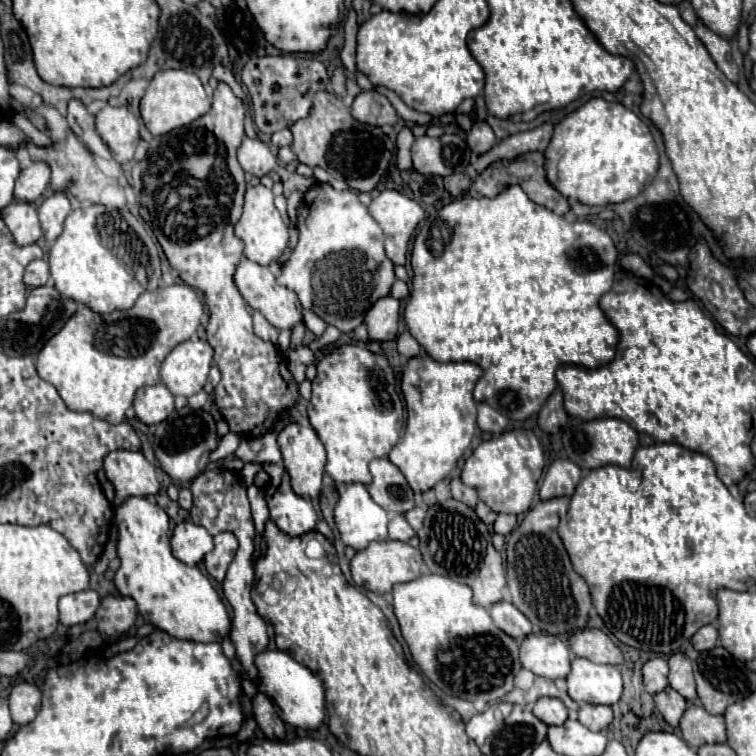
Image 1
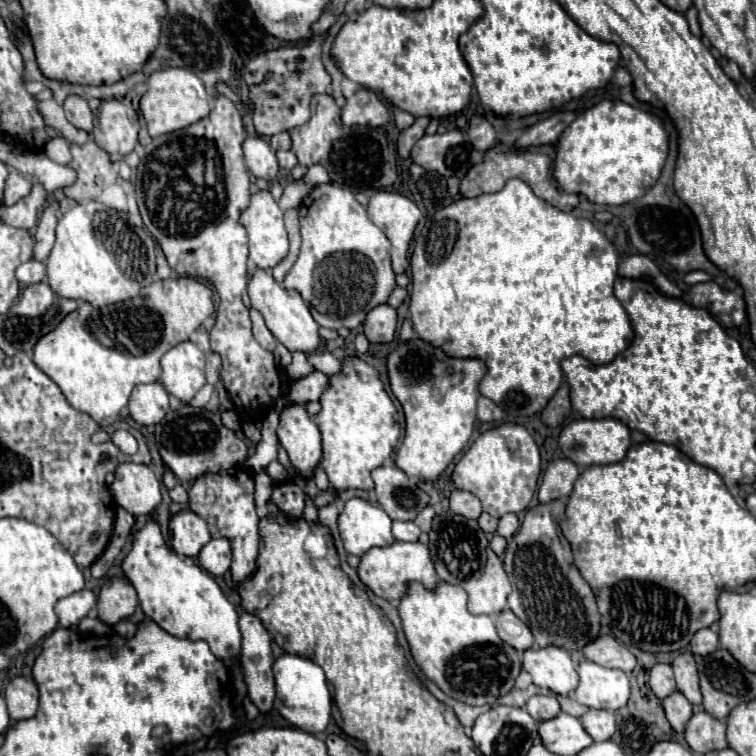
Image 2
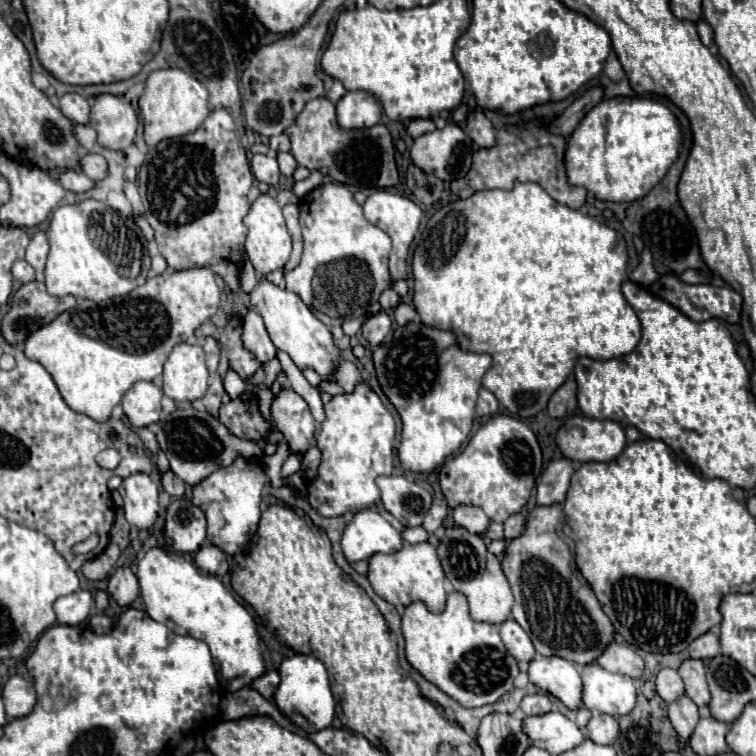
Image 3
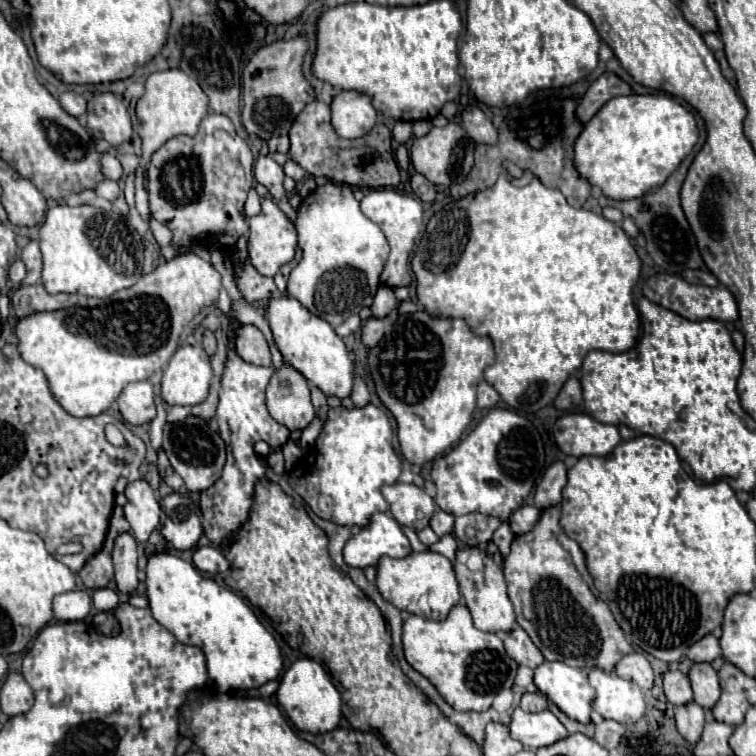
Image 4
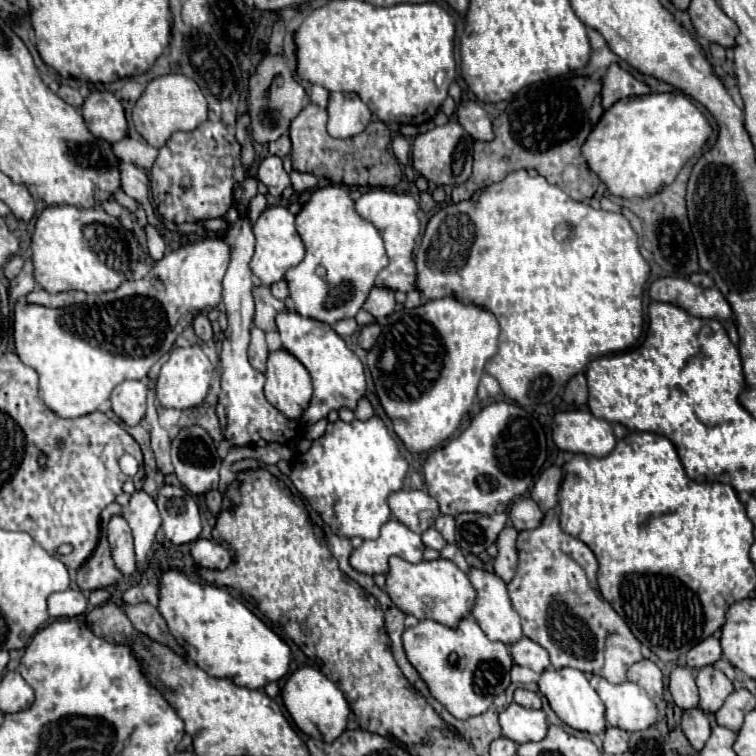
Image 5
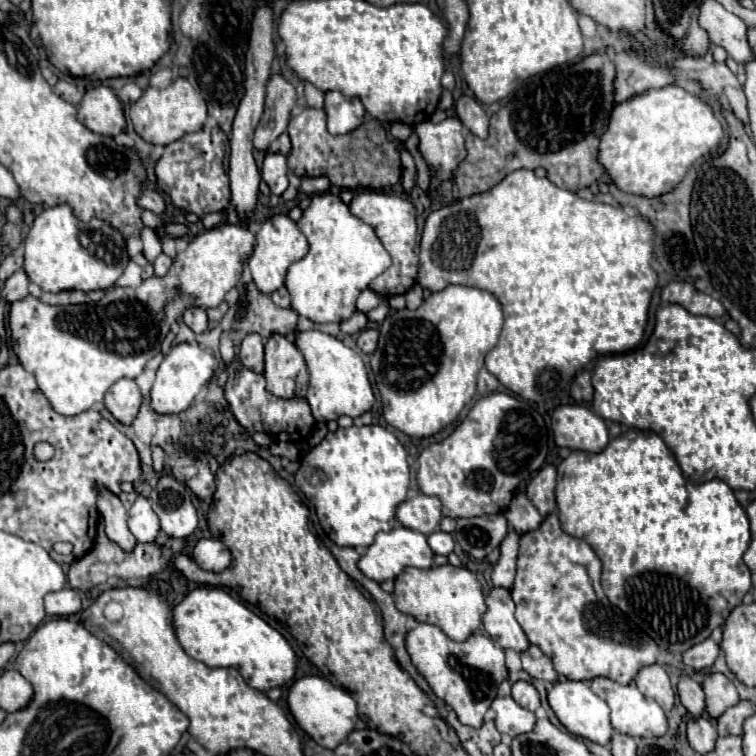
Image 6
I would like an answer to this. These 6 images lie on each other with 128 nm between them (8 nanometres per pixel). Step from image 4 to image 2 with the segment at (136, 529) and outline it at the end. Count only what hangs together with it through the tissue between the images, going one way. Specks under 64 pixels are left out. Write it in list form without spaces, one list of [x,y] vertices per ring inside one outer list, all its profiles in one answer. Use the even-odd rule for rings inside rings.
[[[120,464],[110,488],[116,502],[134,516],[148,516],[162,502],[160,482],[146,464]]]

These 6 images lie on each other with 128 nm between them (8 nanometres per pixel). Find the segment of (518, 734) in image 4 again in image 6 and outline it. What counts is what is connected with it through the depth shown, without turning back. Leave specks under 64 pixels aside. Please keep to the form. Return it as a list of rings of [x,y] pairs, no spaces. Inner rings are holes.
[[[512,696],[494,698],[490,708],[494,708],[494,712],[496,712],[494,722],[496,722],[498,732],[508,734],[512,738],[518,734],[524,734],[524,732],[532,732],[534,720],[536,720],[534,712],[528,712],[526,708],[518,706]]]

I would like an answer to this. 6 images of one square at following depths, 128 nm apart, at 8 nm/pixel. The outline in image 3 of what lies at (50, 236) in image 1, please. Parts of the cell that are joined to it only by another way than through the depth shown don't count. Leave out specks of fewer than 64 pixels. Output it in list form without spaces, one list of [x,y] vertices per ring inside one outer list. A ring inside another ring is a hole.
[[[36,232],[36,234],[32,236],[28,248],[26,248],[26,262],[36,270],[38,280],[42,280],[46,256],[48,256],[48,240],[46,240],[46,232]]]

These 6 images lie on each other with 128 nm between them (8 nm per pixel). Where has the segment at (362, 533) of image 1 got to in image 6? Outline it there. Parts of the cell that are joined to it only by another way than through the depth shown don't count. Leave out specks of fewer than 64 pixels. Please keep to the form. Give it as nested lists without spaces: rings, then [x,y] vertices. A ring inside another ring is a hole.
[[[394,528],[390,532],[380,532],[376,534],[374,544],[366,550],[366,554],[360,558],[360,570],[370,578],[376,580],[378,584],[384,580],[394,580],[396,576],[400,576],[406,568],[420,568],[420,570],[428,570],[434,566],[434,552],[426,542],[426,536],[420,532],[414,532],[410,528]]]

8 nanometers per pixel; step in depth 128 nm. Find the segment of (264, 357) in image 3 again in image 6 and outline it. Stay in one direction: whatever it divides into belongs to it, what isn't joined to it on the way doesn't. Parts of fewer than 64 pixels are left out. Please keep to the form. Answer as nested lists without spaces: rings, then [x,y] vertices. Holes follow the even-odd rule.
[[[248,334],[240,346],[238,356],[244,368],[262,374],[264,372],[264,340],[260,334]]]

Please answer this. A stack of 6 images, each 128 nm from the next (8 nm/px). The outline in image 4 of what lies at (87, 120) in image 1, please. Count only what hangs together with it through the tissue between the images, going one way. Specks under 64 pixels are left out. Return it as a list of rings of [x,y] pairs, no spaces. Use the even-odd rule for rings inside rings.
[[[62,92],[62,94],[58,96],[58,100],[60,100],[62,108],[64,108],[68,114],[76,116],[76,118],[86,112],[86,100],[84,100],[80,94],[76,94],[76,92]]]

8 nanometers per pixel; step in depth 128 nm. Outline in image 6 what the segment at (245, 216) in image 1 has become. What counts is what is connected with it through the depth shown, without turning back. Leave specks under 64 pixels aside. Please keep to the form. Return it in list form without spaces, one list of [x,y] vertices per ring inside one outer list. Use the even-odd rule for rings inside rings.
[[[274,216],[266,220],[260,230],[256,232],[256,248],[252,258],[248,260],[248,268],[252,272],[252,280],[256,288],[264,294],[272,294],[280,286],[284,286],[286,270],[292,262],[304,258],[308,254],[308,240],[306,236],[298,230],[296,222],[292,222],[288,216]]]

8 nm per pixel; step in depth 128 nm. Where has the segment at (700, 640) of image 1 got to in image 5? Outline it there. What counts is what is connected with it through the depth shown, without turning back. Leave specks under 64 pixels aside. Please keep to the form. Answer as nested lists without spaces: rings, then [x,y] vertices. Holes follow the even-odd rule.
[[[710,636],[710,638],[706,638],[704,642],[696,644],[696,646],[686,654],[686,664],[688,664],[690,668],[702,668],[702,666],[714,664],[720,656],[722,656],[720,642],[718,642],[714,636]]]

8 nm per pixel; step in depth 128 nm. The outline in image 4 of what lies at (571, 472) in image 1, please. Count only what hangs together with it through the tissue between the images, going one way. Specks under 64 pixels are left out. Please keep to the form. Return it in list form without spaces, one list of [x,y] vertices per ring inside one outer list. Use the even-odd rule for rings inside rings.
[[[562,461],[552,463],[552,466],[545,470],[534,491],[536,508],[544,510],[544,508],[560,504],[562,488],[566,484],[566,472],[568,470]]]

